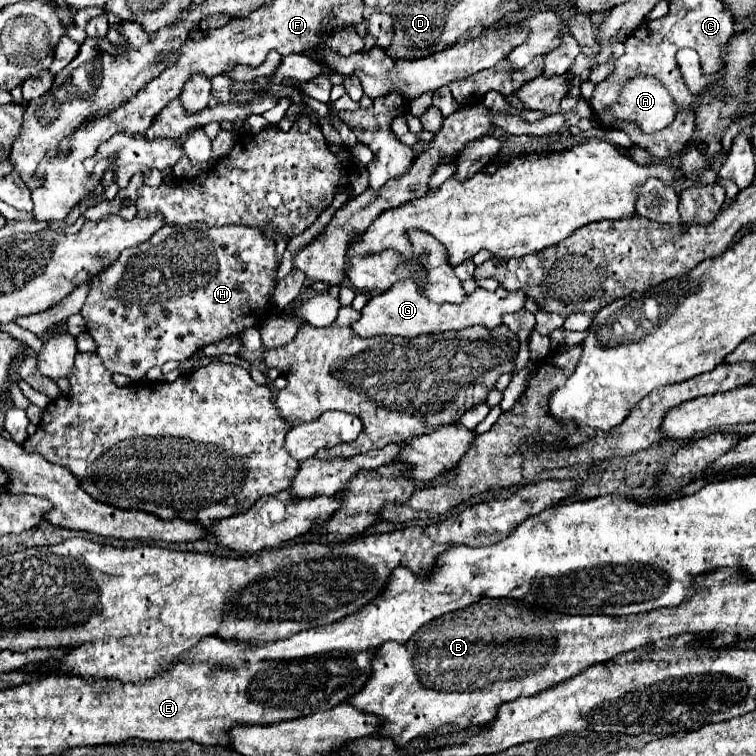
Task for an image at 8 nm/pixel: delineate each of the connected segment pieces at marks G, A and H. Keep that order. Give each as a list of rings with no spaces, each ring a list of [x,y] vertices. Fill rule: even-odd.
[[[399,281],[389,291],[375,295],[361,311],[361,319],[353,323],[353,331],[367,339],[375,335],[399,335],[399,337],[417,337],[421,333],[443,333],[443,331],[459,331],[473,325],[483,325],[487,329],[495,329],[501,325],[501,317],[505,313],[519,311],[527,301],[523,291],[507,291],[499,287],[497,291],[475,289],[461,303],[431,303],[413,281]]]
[[[637,75],[623,87],[619,101],[611,107],[611,117],[619,121],[637,123],[643,133],[665,129],[679,113],[679,105],[671,101],[667,89],[649,75]]]
[[[167,225],[143,245],[125,249],[105,273],[91,279],[91,293],[87,295],[81,315],[87,333],[97,343],[97,355],[103,365],[111,373],[139,381],[155,365],[161,367],[167,361],[185,361],[215,341],[257,327],[273,303],[277,269],[275,241],[265,237],[259,229],[243,225]]]

